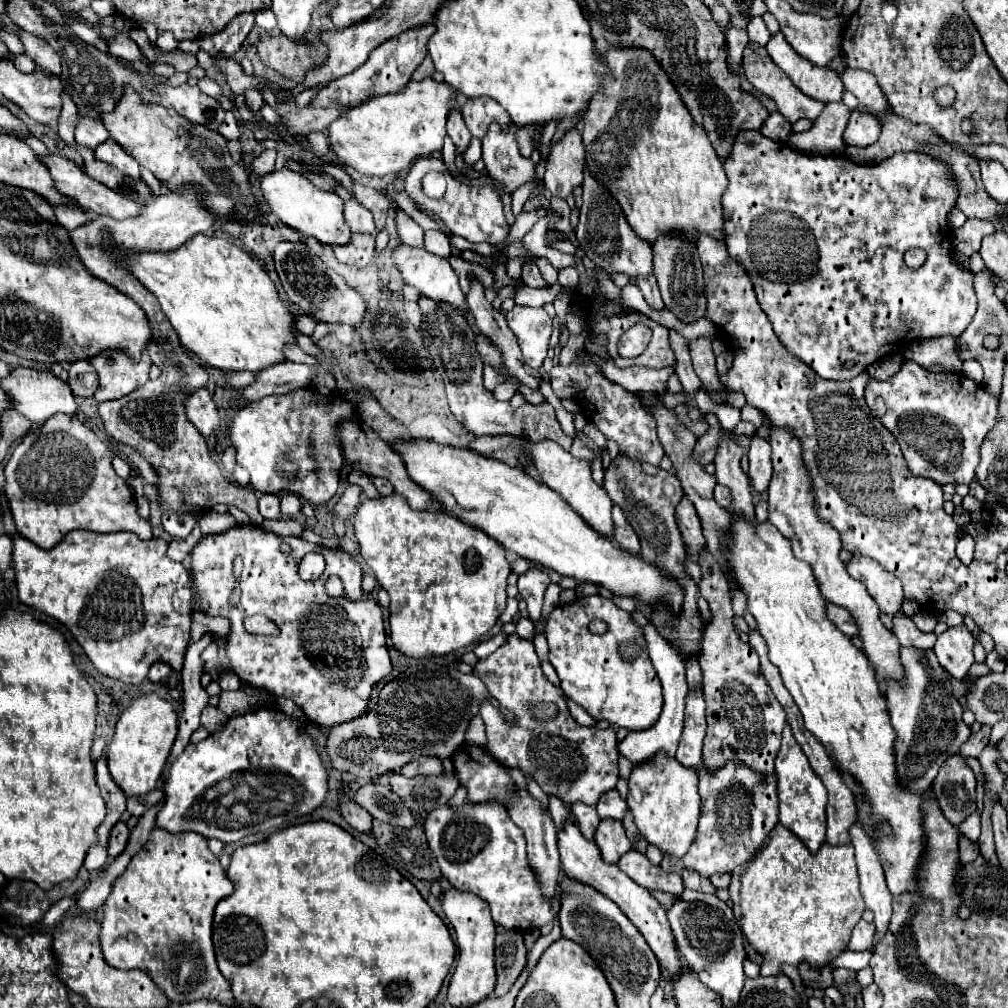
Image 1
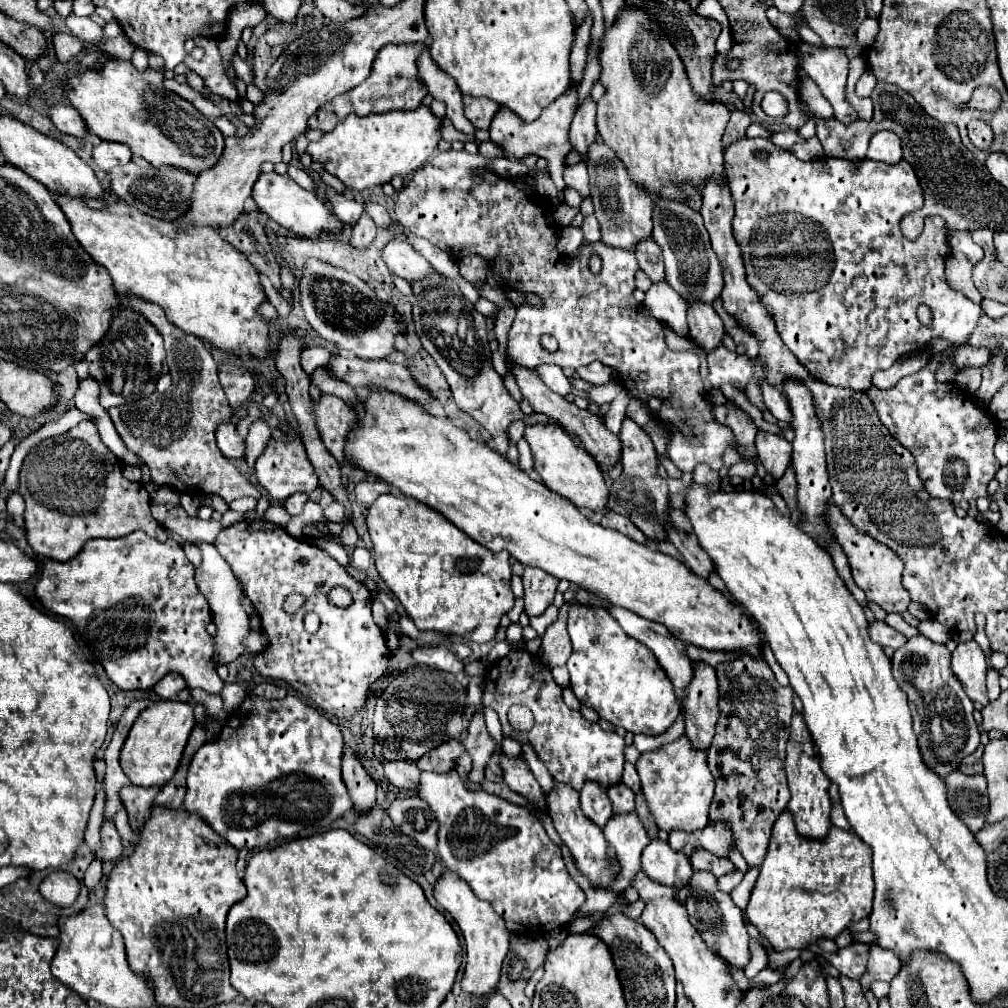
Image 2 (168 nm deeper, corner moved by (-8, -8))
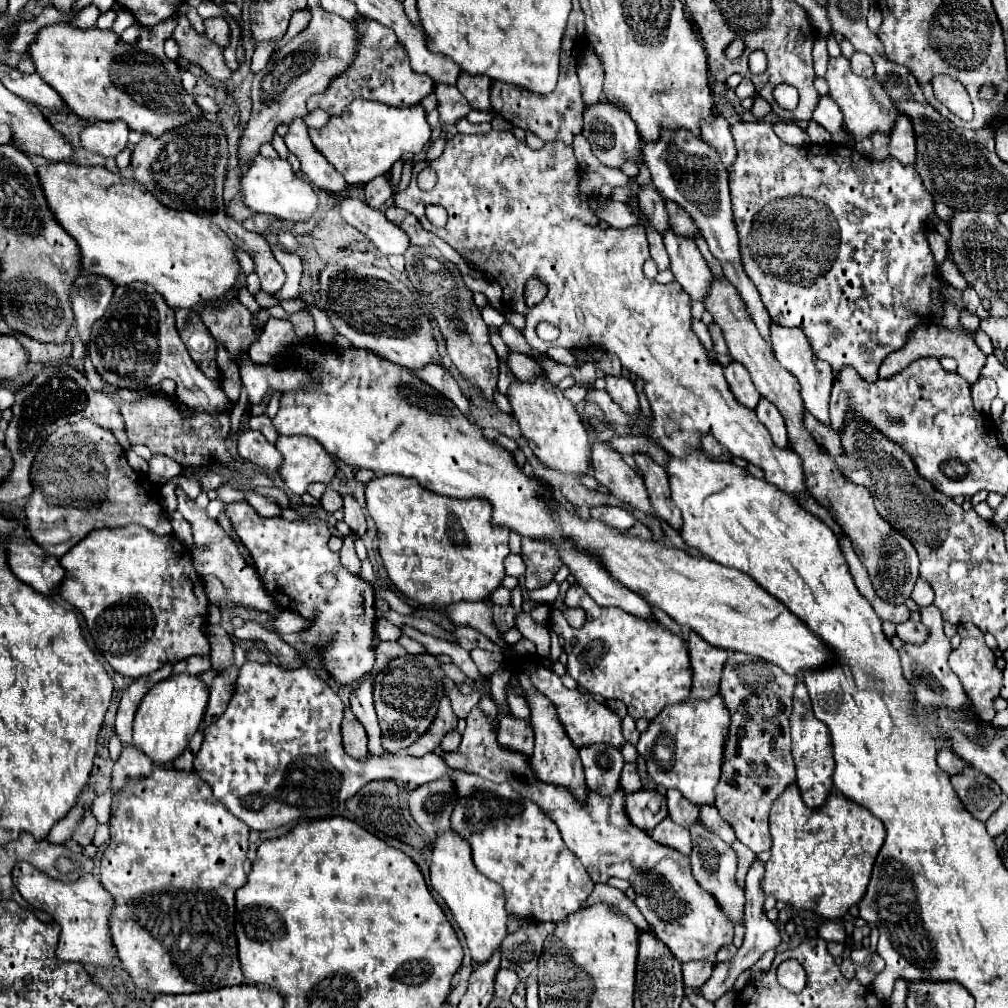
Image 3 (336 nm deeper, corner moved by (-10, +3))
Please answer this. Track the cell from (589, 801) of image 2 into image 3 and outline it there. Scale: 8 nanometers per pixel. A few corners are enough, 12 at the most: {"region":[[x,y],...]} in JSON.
{"region":[[607,743],[579,747],[585,783],[613,795],[625,759]]}

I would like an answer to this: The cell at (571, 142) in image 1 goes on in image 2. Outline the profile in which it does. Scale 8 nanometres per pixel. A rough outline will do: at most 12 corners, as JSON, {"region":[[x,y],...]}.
{"region":[[589,98],[575,112],[569,142],[587,164],[595,142],[595,108]]}

